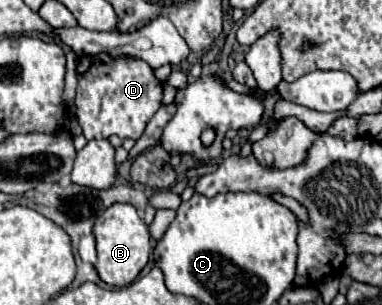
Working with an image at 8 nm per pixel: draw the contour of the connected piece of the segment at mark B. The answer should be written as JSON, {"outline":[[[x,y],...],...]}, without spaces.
{"outline":[[[115,203],[107,209],[93,227],[93,235],[97,239],[97,263],[95,269],[99,277],[113,287],[125,287],[135,281],[141,269],[149,261],[151,253],[151,235],[145,221],[137,215],[137,209],[129,203]]]}

